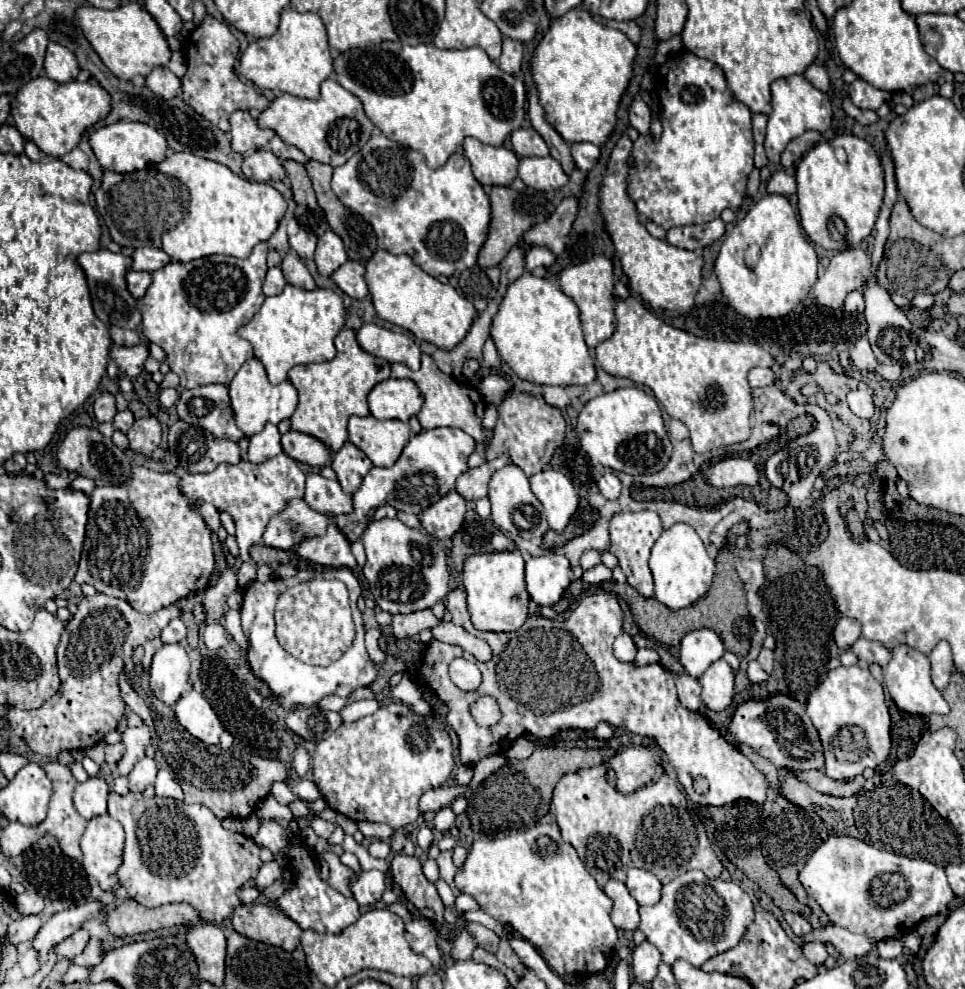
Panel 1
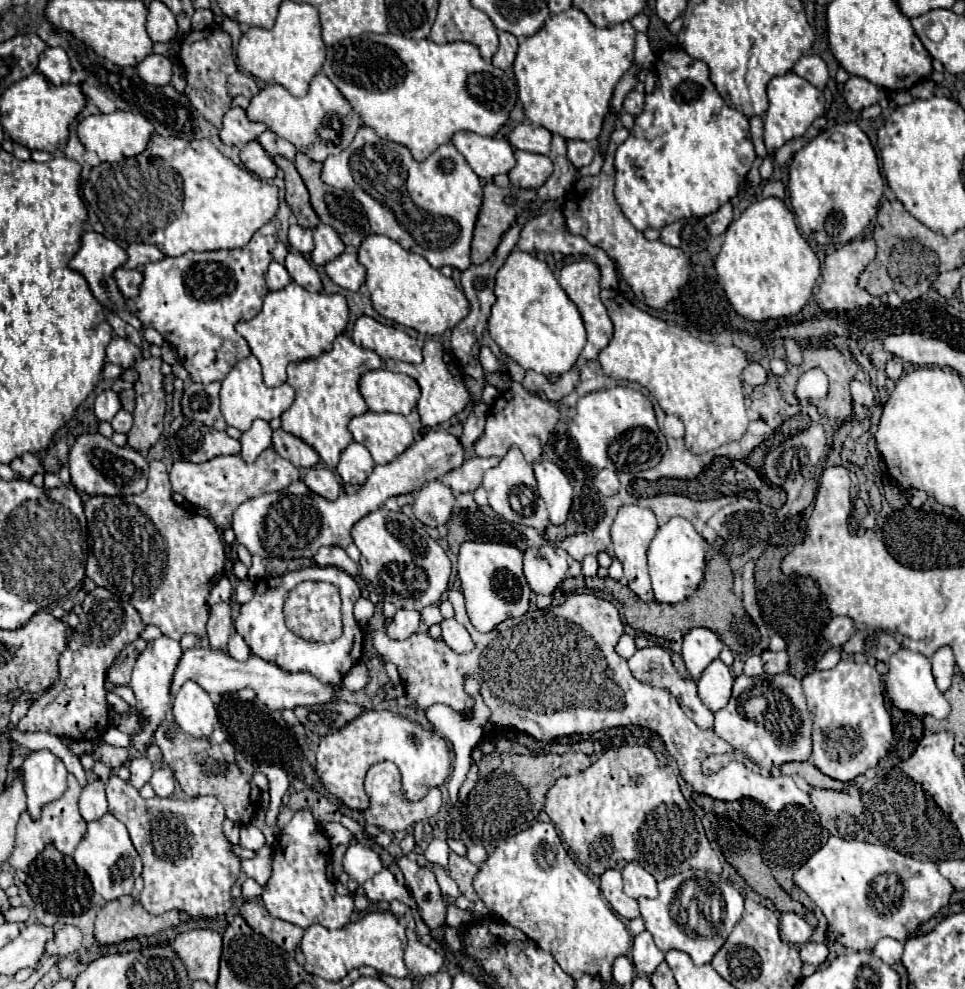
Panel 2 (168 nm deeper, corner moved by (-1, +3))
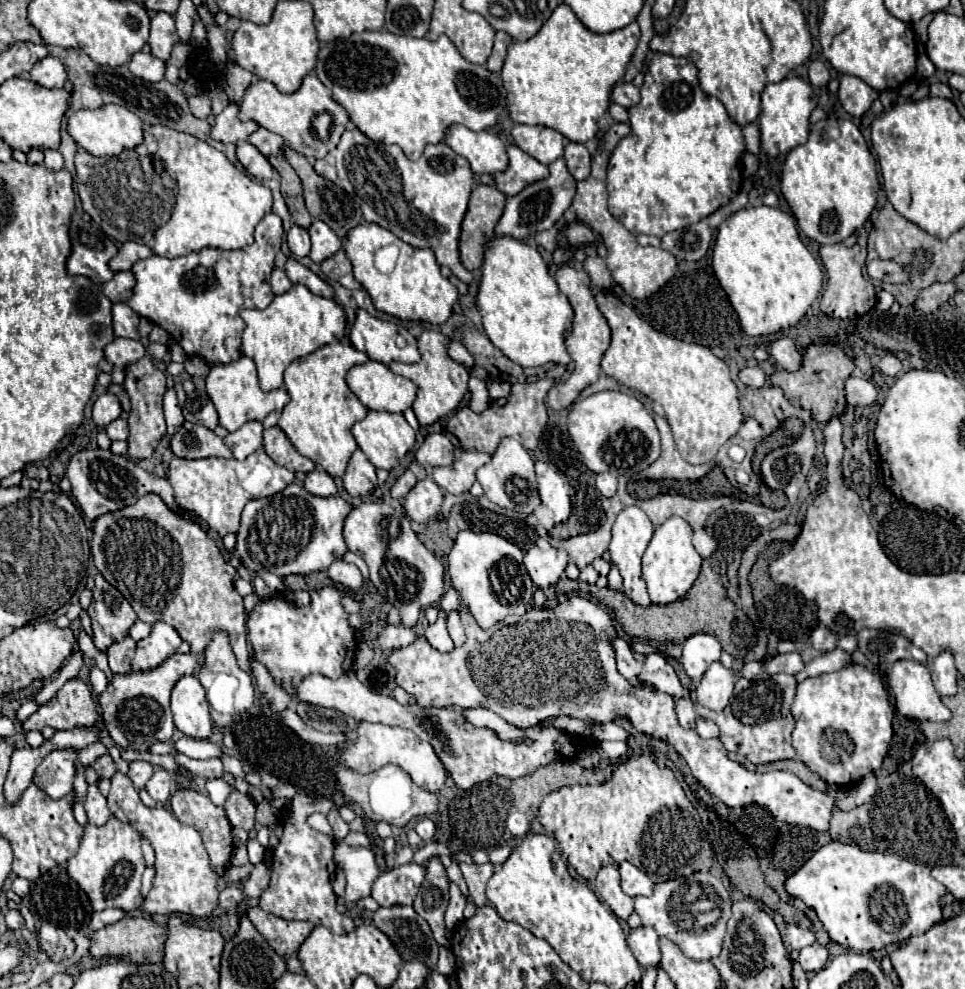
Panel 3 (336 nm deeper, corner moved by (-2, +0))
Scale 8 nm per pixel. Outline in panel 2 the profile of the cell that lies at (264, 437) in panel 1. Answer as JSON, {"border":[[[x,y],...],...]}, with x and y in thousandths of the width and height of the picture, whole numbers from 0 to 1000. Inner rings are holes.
{"border":[[[264,425],[262,431],[250,441],[250,463],[256,469],[262,469],[273,455],[281,453],[281,441],[283,441],[283,435],[279,427]]]}

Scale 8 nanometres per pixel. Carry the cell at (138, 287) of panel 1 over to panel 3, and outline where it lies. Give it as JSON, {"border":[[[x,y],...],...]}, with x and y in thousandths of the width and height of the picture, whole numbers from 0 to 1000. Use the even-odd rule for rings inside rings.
{"border":[[[126,274],[126,276],[118,276],[118,280],[114,284],[108,286],[108,298],[116,304],[116,306],[124,306],[124,304],[133,304],[137,300],[141,282],[135,274]]]}

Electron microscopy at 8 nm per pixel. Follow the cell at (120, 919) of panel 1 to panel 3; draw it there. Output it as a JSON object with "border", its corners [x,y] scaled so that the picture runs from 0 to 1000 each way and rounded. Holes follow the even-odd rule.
{"border":[[[128,927],[118,935],[110,935],[95,943],[93,947],[93,966],[99,970],[110,968],[124,968],[137,974],[151,974],[151,972],[166,972],[170,968],[170,951],[172,951],[172,937],[149,927]]]}

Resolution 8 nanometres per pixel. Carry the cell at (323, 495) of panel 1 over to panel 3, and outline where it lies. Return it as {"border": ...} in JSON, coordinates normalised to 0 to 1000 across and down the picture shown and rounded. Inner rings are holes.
{"border":[[[325,474],[325,476],[321,476],[317,480],[315,494],[319,498],[323,498],[323,501],[330,501],[330,503],[344,503],[344,501],[348,501],[346,484],[334,474]]]}

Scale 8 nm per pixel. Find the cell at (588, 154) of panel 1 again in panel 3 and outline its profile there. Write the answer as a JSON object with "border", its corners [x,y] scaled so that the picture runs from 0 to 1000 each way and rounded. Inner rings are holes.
{"border":[[[589,145],[584,151],[584,161],[589,173],[597,183],[605,183],[611,177],[611,155],[603,145]]]}

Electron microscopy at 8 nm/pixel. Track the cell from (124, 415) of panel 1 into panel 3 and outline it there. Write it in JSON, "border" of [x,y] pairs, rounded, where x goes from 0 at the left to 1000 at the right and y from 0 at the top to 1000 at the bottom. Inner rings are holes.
{"border":[[[124,422],[124,424],[120,424],[118,428],[114,428],[114,430],[110,432],[110,438],[112,438],[112,442],[114,442],[116,446],[120,446],[120,444],[133,444],[133,428],[131,428],[131,424]]]}

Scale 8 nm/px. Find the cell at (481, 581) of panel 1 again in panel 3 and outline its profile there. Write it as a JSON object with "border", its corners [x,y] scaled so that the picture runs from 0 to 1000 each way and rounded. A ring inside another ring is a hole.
{"border":[[[489,535],[475,539],[464,559],[464,581],[497,634],[506,636],[526,622],[541,622],[549,612],[555,594],[541,571],[541,563],[543,559],[537,551],[514,539]]]}

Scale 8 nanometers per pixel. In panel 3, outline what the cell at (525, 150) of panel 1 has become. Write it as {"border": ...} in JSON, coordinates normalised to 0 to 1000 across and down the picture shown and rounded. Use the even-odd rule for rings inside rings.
{"border":[[[533,126],[531,141],[541,153],[545,153],[564,167],[570,167],[584,157],[584,139],[570,128]]]}

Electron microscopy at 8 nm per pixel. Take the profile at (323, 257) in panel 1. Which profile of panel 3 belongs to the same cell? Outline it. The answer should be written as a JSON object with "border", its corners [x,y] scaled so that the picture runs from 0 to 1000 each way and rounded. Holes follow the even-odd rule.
{"border":[[[325,221],[319,234],[323,240],[323,252],[321,252],[319,260],[325,266],[334,266],[336,262],[344,260],[354,250],[354,244],[350,242],[350,238],[336,223]]]}

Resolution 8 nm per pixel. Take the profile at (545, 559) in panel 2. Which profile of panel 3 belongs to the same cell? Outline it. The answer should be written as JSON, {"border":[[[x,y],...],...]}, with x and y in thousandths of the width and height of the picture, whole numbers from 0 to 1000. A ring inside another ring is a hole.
{"border":[[[549,553],[543,561],[543,571],[547,575],[547,581],[551,583],[553,592],[560,596],[566,596],[574,592],[587,571],[589,571],[589,561],[582,555],[560,555],[560,553]]]}

